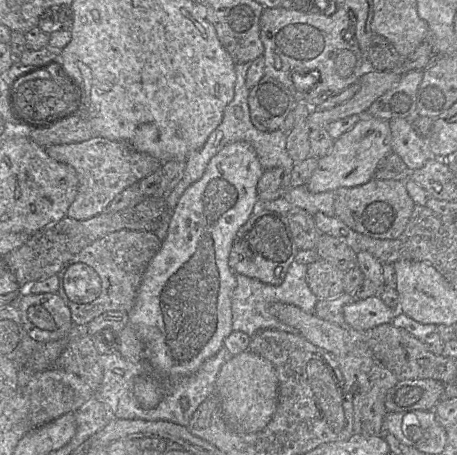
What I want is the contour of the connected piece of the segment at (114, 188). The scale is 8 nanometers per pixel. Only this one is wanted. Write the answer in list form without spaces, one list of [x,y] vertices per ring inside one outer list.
[[[92,137],[82,142],[52,145],[45,149],[52,159],[72,166],[77,173],[78,193],[67,211],[68,217],[77,220],[89,219],[106,211],[119,193],[159,170],[162,166],[161,161],[136,151],[127,142],[104,137]]]

